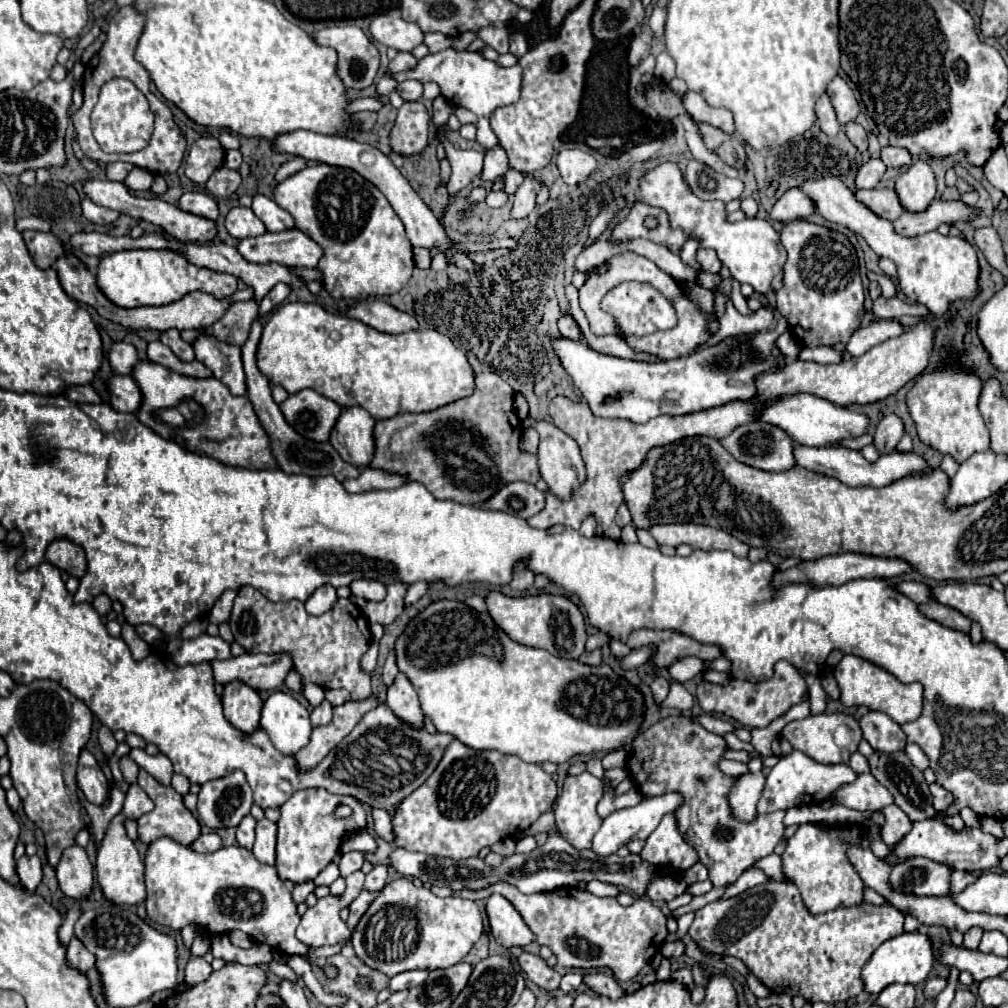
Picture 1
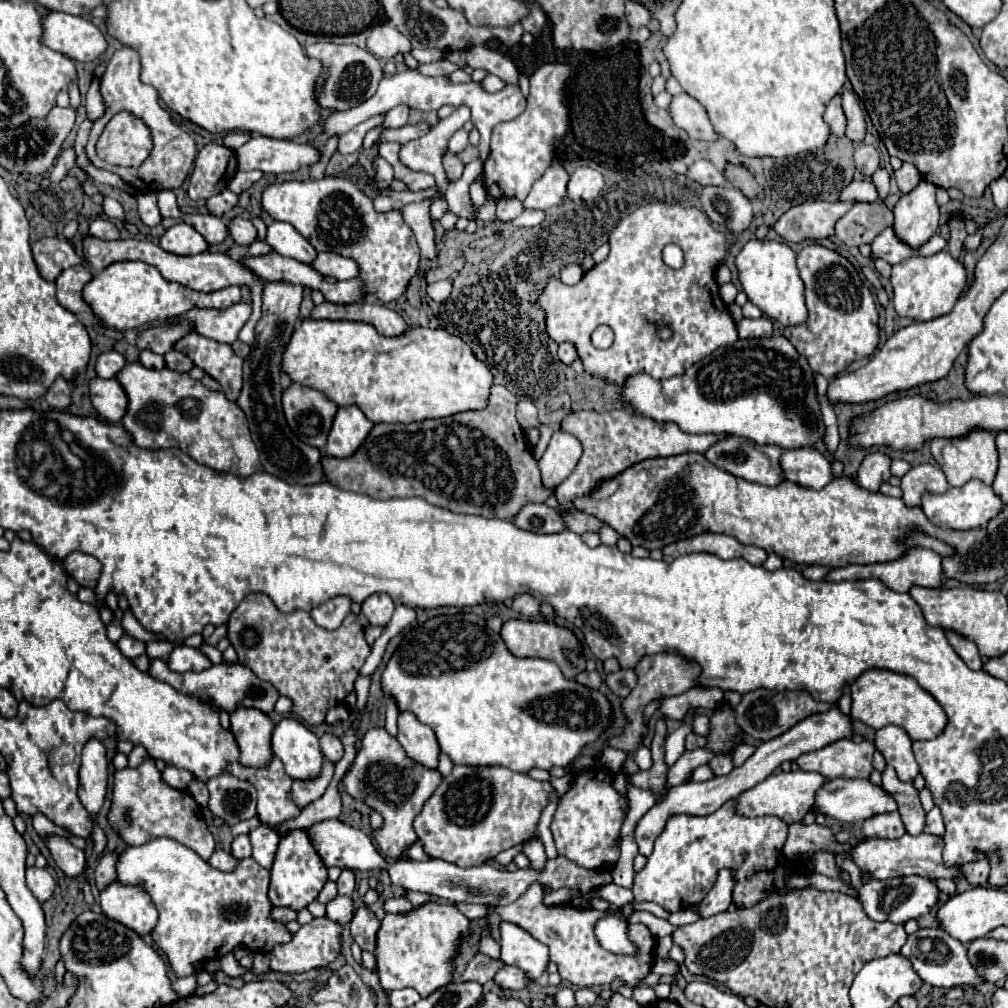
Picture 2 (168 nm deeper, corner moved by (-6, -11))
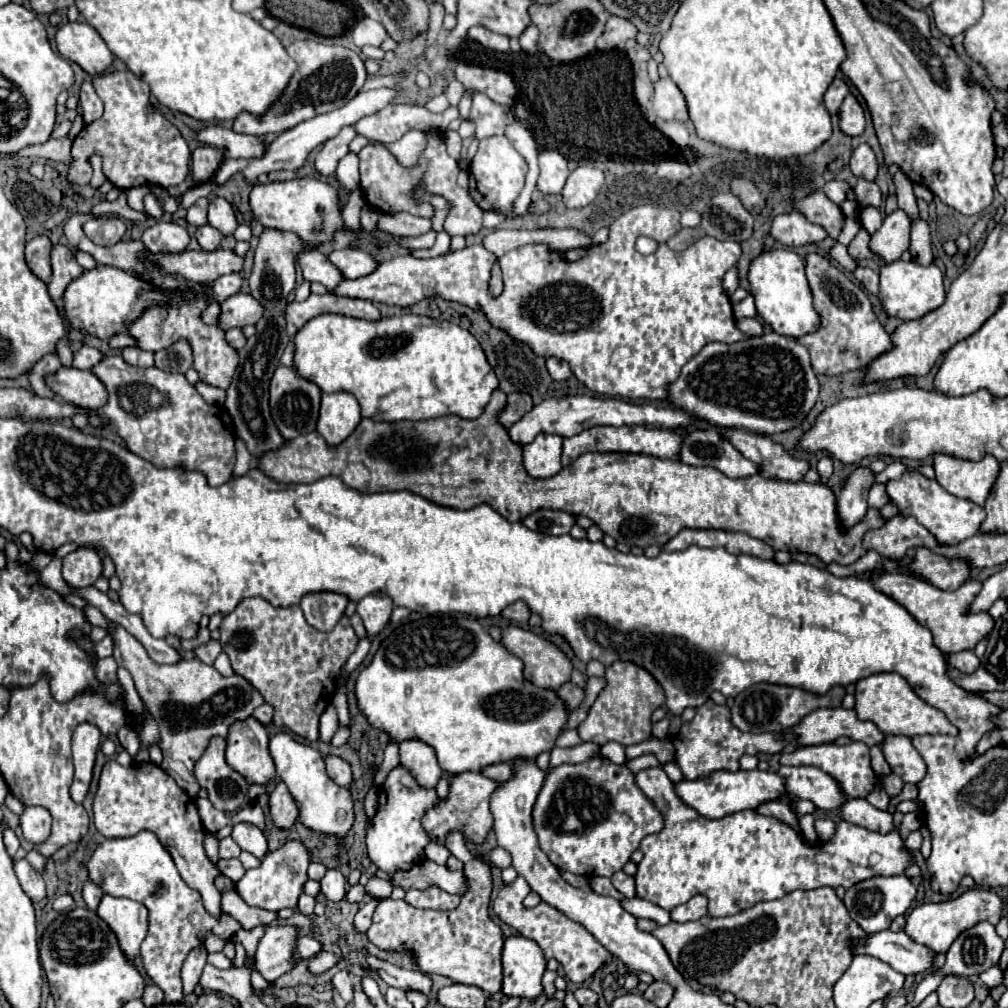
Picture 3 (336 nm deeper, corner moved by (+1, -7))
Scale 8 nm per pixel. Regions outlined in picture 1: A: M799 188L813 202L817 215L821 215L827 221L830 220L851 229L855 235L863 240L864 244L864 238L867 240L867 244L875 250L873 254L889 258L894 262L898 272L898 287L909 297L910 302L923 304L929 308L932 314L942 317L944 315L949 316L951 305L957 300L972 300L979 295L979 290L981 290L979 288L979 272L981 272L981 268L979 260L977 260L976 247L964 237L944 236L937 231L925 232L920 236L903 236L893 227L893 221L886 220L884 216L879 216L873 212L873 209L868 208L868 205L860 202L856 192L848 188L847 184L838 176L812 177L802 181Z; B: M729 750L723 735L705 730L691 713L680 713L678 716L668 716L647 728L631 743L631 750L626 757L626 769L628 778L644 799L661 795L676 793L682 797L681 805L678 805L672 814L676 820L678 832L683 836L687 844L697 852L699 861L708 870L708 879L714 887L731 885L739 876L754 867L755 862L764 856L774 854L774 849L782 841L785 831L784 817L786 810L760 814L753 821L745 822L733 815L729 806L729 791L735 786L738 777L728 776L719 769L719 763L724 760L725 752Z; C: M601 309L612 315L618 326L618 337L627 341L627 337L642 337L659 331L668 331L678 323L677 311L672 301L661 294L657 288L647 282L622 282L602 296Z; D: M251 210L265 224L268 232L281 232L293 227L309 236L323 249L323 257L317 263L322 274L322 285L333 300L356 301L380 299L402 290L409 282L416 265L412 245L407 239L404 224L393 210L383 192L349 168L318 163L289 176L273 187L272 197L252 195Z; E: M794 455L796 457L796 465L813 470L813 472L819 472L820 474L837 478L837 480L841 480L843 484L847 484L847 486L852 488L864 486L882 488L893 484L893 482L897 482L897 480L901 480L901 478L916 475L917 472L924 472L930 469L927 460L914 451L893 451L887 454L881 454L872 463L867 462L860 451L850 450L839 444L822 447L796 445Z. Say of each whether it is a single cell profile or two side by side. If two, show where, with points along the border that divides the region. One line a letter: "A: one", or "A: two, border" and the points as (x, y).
A: one
B: one
C: one
D: two, border (272, 196), (272, 199), (292, 218), (295, 226)
E: one

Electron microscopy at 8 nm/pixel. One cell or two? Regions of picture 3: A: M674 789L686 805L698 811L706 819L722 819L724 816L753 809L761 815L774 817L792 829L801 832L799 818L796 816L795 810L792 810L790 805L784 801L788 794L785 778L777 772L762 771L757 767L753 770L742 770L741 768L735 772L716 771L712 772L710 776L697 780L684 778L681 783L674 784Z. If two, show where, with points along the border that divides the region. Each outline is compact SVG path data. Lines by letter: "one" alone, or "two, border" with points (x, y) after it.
A: two, border (783, 800), (776, 799), (763, 802), (754, 809)

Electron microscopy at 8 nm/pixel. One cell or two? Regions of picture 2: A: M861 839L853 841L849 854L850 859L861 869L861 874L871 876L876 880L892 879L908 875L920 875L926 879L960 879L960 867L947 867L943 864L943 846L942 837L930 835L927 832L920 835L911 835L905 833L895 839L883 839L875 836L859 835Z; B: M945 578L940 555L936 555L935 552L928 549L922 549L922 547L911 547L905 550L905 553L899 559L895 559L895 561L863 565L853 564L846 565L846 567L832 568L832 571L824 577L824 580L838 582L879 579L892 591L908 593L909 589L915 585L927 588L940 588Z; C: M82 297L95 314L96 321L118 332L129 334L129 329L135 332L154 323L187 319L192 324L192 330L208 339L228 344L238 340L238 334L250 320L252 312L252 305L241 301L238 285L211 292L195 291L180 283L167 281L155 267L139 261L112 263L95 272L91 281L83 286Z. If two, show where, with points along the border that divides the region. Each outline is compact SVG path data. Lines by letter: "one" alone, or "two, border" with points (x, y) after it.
A: one
B: one
C: two, border (241, 301), (222, 308), (195, 307), (172, 318)

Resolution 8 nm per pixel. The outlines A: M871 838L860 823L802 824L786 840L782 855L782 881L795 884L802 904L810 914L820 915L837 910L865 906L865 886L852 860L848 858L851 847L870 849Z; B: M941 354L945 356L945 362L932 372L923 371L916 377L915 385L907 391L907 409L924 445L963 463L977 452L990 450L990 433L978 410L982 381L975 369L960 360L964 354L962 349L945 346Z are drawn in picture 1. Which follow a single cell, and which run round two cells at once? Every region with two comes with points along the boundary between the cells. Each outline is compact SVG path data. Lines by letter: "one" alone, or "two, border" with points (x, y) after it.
A: one
B: one

